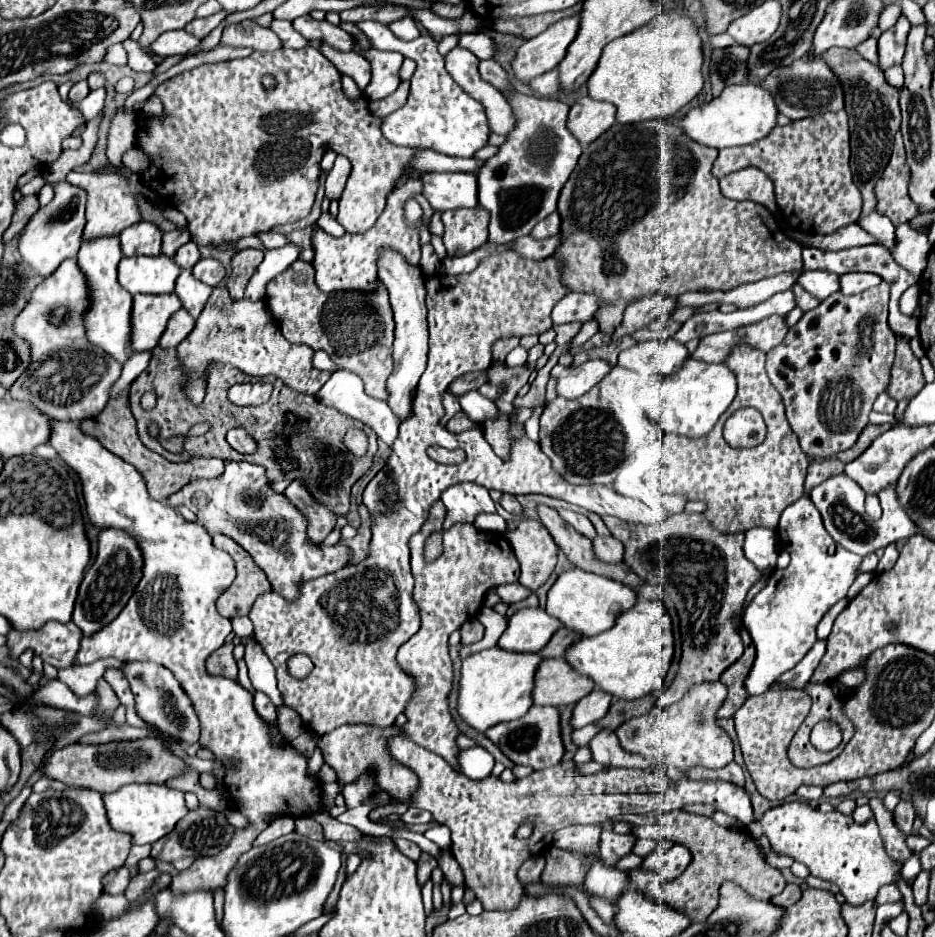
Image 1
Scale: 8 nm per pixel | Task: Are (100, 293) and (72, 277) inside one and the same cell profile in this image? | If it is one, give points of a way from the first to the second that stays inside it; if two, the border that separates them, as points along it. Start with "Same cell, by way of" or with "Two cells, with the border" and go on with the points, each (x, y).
Two cells, with the border (77, 258), (79, 267), (83, 270), (84, 276), (87, 277), (90, 296), (88, 311), (87, 314), (84, 314), (84, 329)

